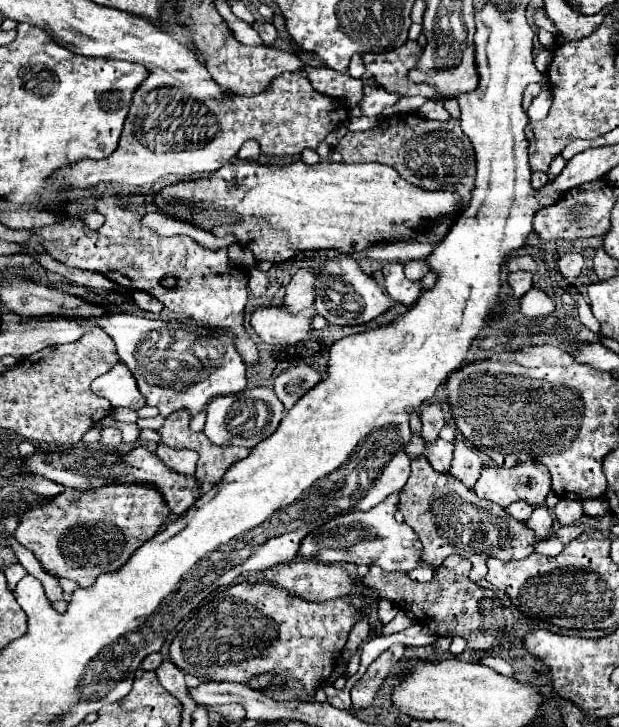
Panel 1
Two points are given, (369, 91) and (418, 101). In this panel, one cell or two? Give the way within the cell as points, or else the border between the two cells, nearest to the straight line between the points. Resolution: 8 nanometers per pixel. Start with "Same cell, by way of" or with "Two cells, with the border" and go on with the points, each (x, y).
Two cells, with the border (383, 117), (383, 111), (388, 107), (393, 106), (400, 98)

